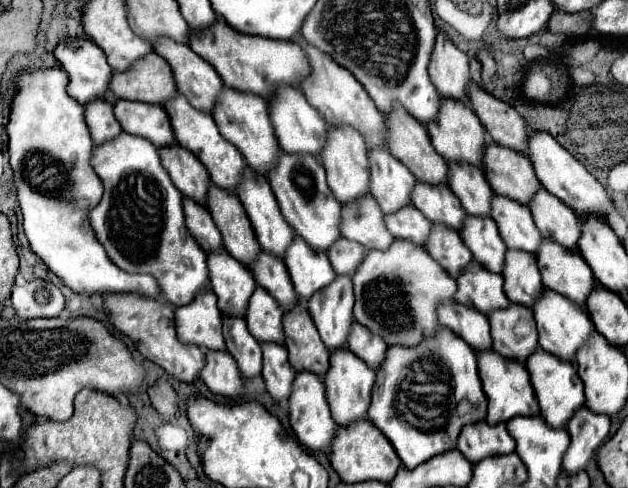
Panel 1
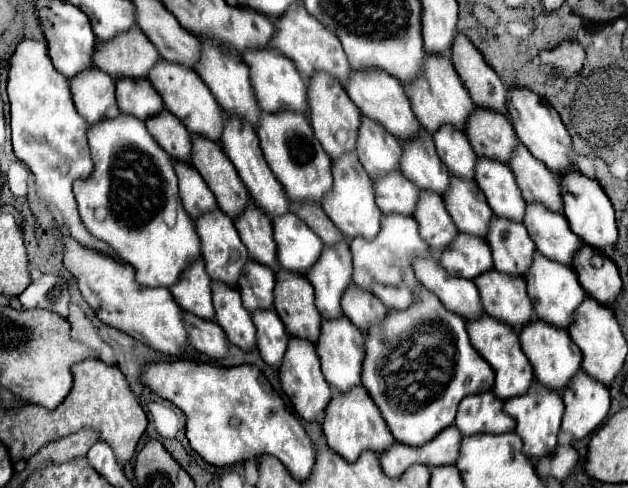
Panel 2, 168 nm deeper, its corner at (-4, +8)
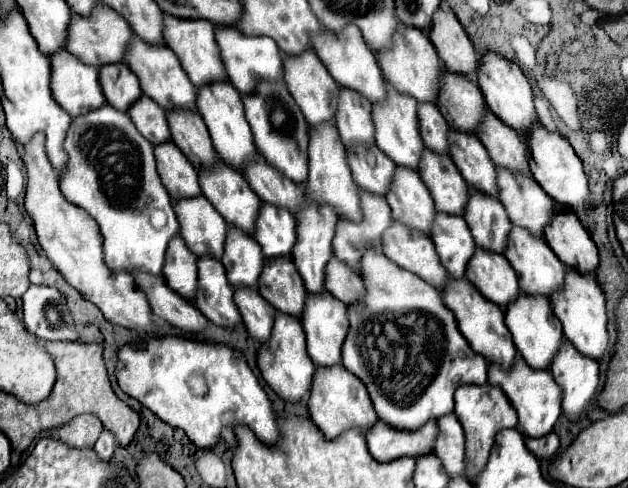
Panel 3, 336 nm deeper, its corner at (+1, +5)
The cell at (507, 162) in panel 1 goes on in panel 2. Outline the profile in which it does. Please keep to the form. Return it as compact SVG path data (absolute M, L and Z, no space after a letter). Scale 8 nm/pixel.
M477 110L473 118L469 118L469 126L465 126L465 134L477 156L493 158L499 162L509 162L517 136L509 118L501 118L501 114L493 114L493 110Z

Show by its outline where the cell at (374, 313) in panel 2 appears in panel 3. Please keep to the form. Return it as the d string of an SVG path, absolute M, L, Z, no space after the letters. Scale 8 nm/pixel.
M332 257L332 265L328 265L326 291L344 305L358 303L366 295L362 279L356 277L356 273L352 273L352 269L348 269L342 261L336 261L336 257Z

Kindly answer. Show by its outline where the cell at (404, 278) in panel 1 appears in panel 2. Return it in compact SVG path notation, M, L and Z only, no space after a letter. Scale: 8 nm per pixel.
M383 214L377 238L353 238L349 242L349 250L353 254L353 282L357 286L373 292L387 308L403 310L413 304L419 282L409 260L413 256L429 256L429 246L421 240L413 218L405 218L403 214Z

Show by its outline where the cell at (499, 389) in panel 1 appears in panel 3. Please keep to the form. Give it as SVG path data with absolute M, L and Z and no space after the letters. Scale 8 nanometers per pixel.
M454 281L452 285L456 285L456 289L452 289L452 293L442 293L444 303L448 305L448 309L452 309L456 321L458 321L458 329L464 335L464 339L470 343L472 351L482 355L488 363L500 365L502 369L510 369L516 363L516 347L512 343L512 337L508 333L508 327L504 323L504 313L500 313L500 309L496 309L496 305L488 305L488 301L484 301L484 297L480 297L480 293L476 293L472 289L472 285L468 285L466 281Z

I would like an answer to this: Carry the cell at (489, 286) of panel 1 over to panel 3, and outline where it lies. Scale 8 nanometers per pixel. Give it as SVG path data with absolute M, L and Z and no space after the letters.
M438 217L436 229L432 229L432 241L444 269L454 279L464 279L464 271L476 251L474 237L460 217Z

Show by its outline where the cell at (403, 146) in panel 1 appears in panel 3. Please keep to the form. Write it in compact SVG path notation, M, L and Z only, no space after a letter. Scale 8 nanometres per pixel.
M348 29L344 37L332 37L332 33L328 33L328 37L316 37L316 53L340 87L360 93L372 105L386 101L386 81L376 55L368 49L368 45L364 45L364 41L360 41L360 33L356 33L356 29Z

